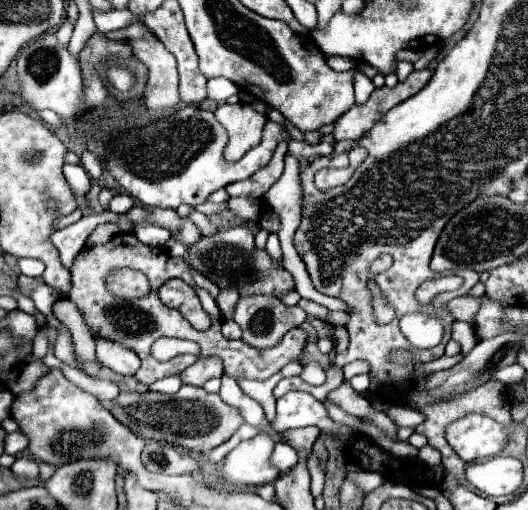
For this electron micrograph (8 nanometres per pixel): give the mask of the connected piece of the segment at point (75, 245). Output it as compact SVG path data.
M102 212L98 215L84 216L76 223L55 231L50 241L59 250L60 260L64 267L70 269L74 257L84 247L86 240L102 223L117 223L121 215L113 212Z

